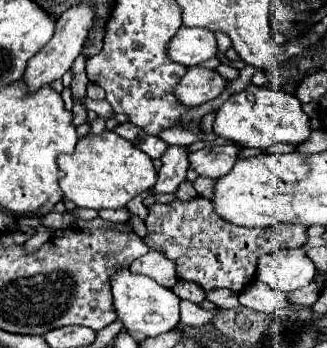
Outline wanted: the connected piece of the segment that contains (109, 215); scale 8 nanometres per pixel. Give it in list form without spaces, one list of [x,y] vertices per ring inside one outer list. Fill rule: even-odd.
[[[124,208],[124,210],[100,210],[98,216],[100,216],[102,220],[112,222],[112,224],[124,224],[124,222],[128,220],[130,212],[128,212],[128,208]]]

